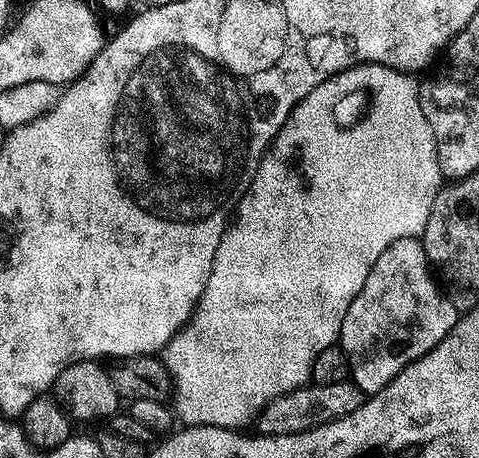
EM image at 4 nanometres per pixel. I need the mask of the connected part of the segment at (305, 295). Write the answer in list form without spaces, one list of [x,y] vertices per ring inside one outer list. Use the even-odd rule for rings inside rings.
[[[357,63],[350,69],[331,75],[326,81],[322,81],[322,85],[310,89],[310,93],[306,93],[306,97],[302,97],[300,104],[292,110],[291,117],[284,122],[282,129],[268,146],[268,152],[262,157],[254,173],[254,181],[236,207],[222,241],[218,241],[218,253],[214,253],[210,281],[206,281],[206,289],[190,324],[164,346],[162,360],[174,378],[174,411],[179,422],[181,419],[181,424],[189,427],[240,429],[243,428],[243,423],[251,424],[264,404],[274,397],[305,386],[312,378],[314,357],[318,357],[322,349],[333,346],[339,340],[342,317],[346,317],[350,301],[354,301],[362,285],[366,285],[366,277],[386,245],[394,245],[394,241],[399,239],[423,236],[426,221],[430,217],[430,205],[434,205],[434,197],[442,186],[442,176],[434,129],[430,129],[430,121],[426,121],[426,113],[422,113],[420,83],[412,79],[415,78],[409,72],[396,71],[393,67],[377,63]]]

